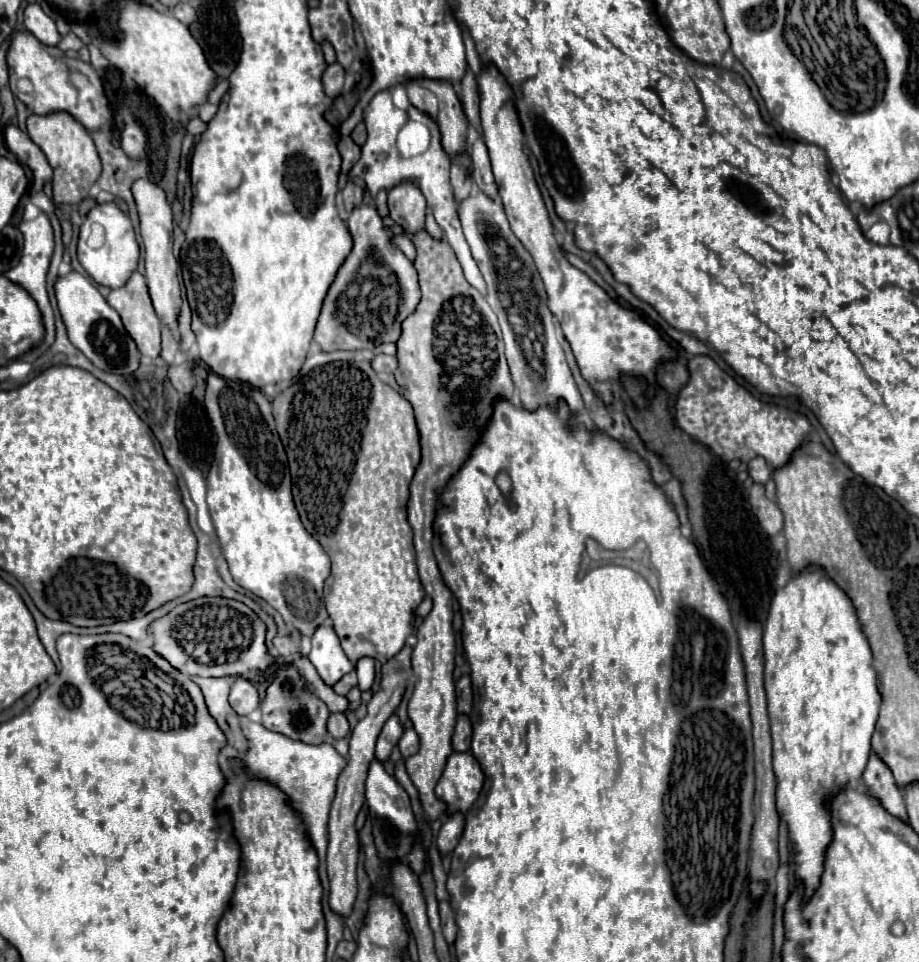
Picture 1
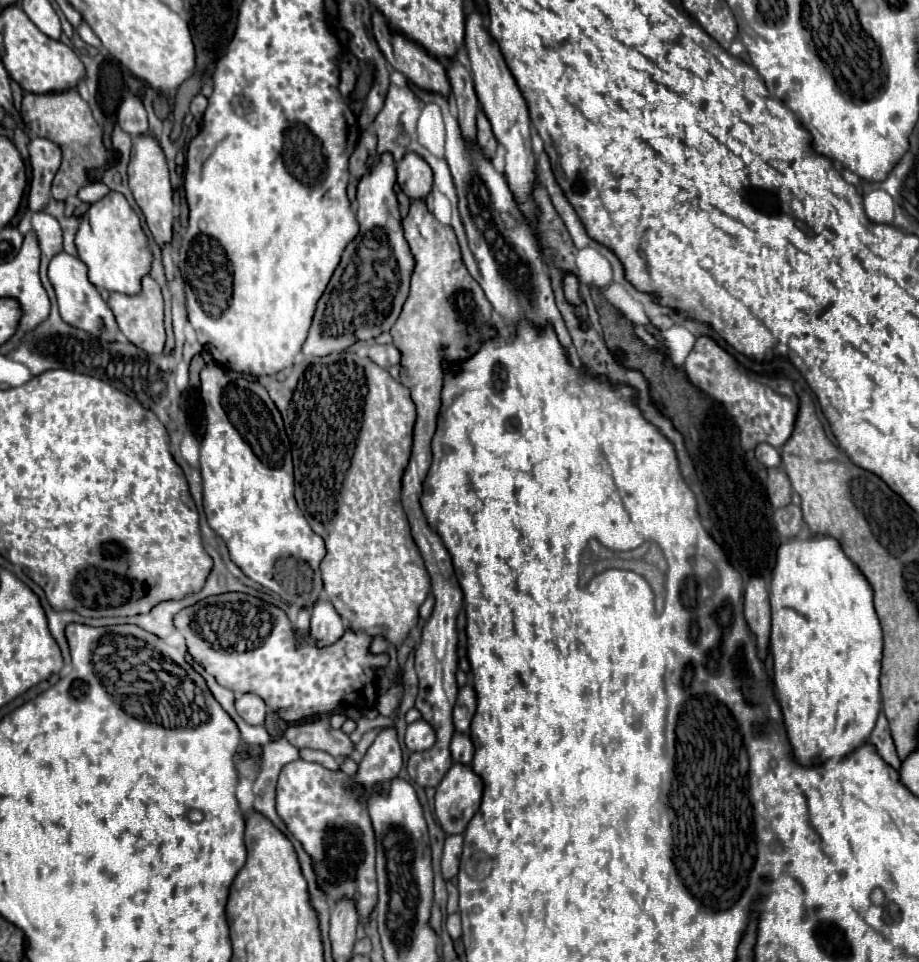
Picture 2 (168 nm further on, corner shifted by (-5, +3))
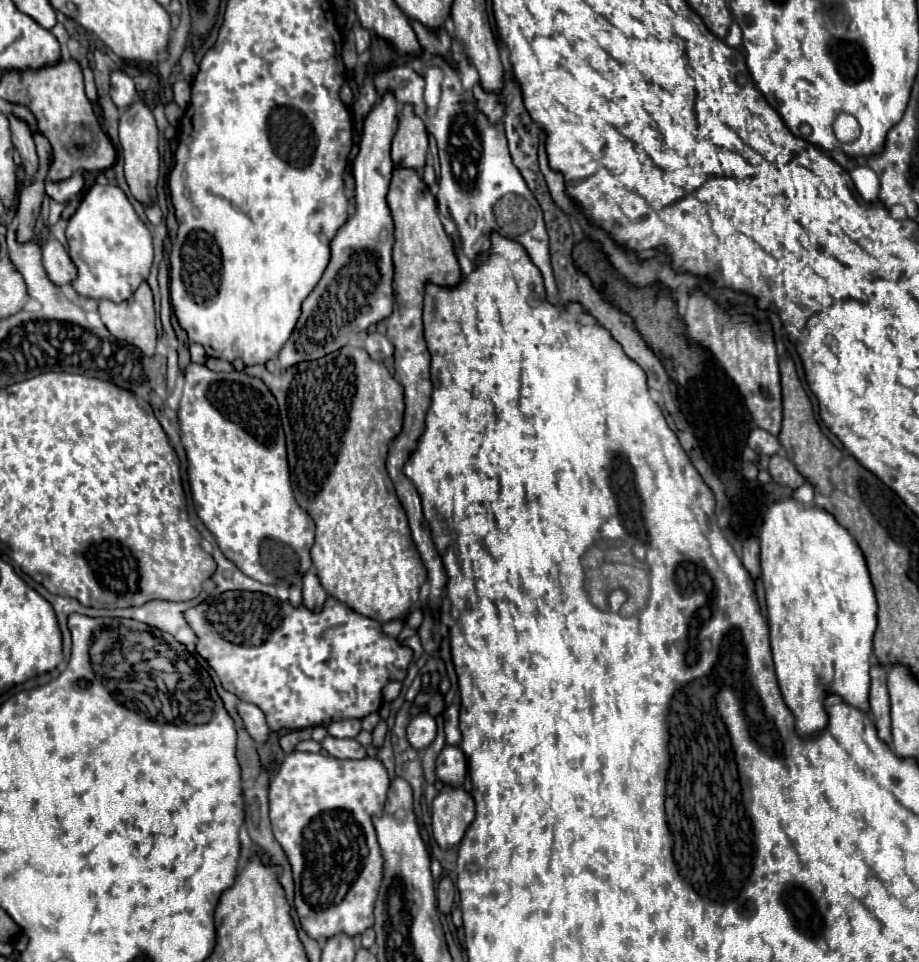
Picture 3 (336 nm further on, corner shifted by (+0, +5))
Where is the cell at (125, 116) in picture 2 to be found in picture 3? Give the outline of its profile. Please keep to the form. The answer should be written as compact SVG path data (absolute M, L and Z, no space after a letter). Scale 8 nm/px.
M111 70L111 88L109 88L109 96L113 98L115 106L119 110L129 108L129 104L135 100L135 84L133 80L123 72L123 70Z

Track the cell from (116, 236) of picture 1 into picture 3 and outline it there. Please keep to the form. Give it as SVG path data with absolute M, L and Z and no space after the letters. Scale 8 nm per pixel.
M93 184L87 190L77 212L69 220L67 246L77 266L77 278L71 282L73 290L95 300L123 302L131 298L139 284L147 280L153 264L151 232L139 220L125 192L111 184Z

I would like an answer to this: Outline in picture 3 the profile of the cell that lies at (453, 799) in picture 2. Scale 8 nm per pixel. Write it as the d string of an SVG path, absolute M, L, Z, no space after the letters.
M443 786L433 800L433 838L441 850L457 846L475 818L475 802L463 788Z

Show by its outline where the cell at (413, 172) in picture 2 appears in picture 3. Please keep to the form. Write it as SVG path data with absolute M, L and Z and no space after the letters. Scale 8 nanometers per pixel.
M405 104L397 122L397 132L393 136L393 164L405 168L423 168L427 158L429 138L425 122L415 114L411 104Z

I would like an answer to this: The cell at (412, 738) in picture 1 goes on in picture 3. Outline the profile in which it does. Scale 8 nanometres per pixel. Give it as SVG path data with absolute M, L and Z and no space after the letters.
M427 712L415 716L411 720L411 724L407 726L407 740L415 750L425 750L433 738L435 738L437 726L435 726L435 718Z

